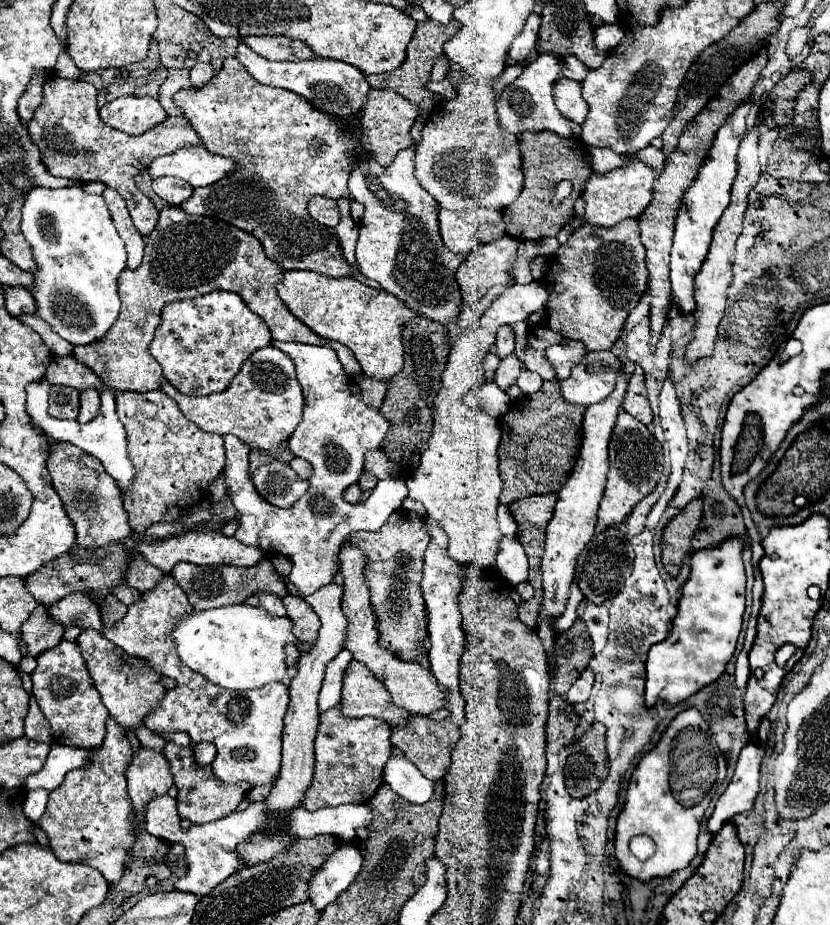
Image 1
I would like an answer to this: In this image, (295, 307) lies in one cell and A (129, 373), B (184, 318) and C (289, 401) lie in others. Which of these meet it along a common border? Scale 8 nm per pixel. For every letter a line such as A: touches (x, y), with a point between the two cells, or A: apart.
A: touches (313, 330)
B: apart
C: apart

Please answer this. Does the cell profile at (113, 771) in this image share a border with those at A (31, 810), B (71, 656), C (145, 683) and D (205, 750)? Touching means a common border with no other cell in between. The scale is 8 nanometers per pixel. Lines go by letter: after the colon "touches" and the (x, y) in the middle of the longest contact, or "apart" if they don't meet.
A: touches (45, 807)
B: touches (104, 735)
C: touches (117, 722)
D: apart

